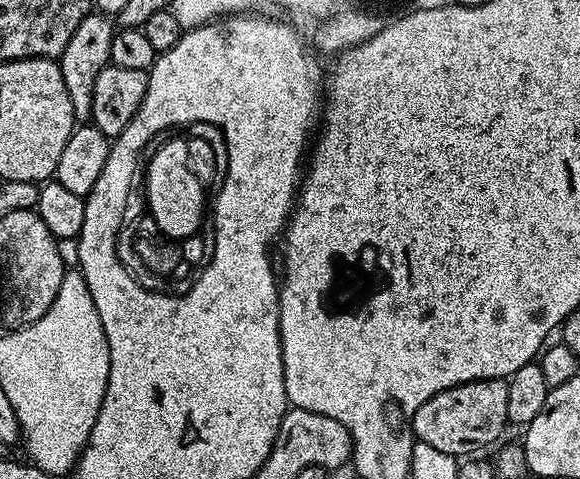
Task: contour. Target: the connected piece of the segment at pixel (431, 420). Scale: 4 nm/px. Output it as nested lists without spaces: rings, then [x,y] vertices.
[[[476,380],[427,398],[427,402],[423,402],[413,415],[413,435],[417,440],[427,442],[427,446],[443,450],[443,454],[465,458],[480,453],[480,448],[488,444],[496,445],[502,439],[501,431],[508,424],[506,381]]]

